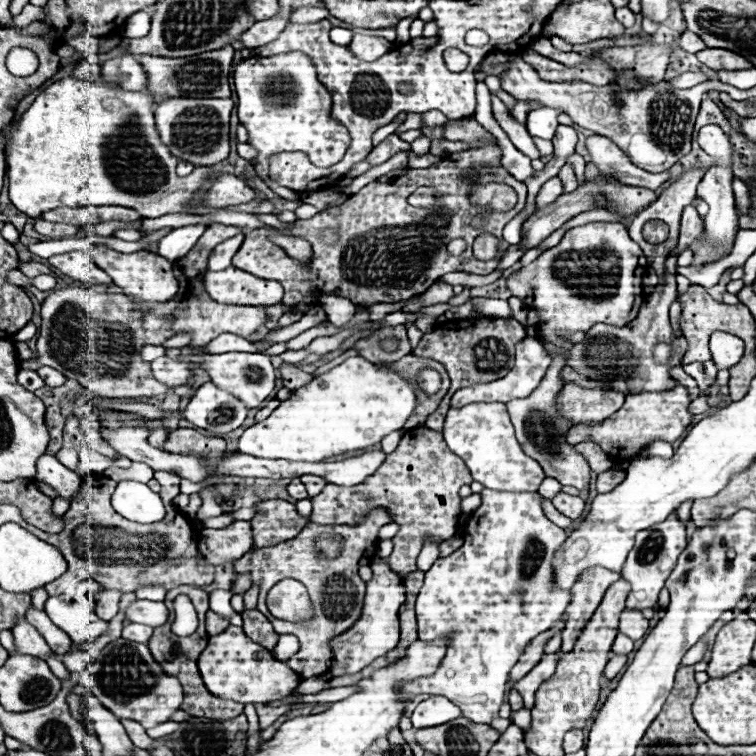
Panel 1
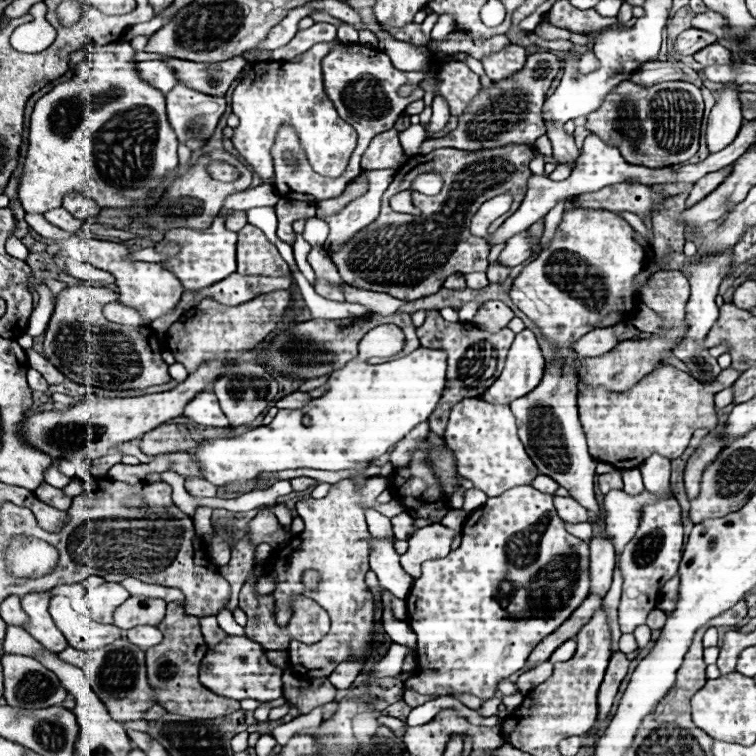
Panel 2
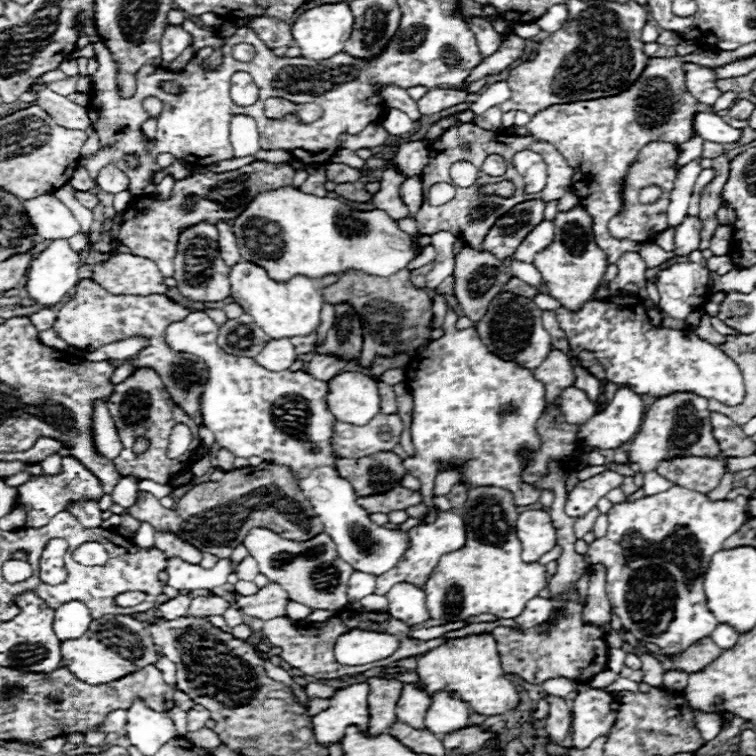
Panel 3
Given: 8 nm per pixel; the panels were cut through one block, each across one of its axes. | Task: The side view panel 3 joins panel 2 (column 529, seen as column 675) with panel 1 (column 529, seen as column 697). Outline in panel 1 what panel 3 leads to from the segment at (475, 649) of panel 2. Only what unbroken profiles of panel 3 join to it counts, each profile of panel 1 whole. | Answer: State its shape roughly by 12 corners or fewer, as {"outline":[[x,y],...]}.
{"outline":[[482,490],[434,562],[418,638],[446,638],[398,698],[446,696],[490,724],[552,628],[566,532],[538,492]]}

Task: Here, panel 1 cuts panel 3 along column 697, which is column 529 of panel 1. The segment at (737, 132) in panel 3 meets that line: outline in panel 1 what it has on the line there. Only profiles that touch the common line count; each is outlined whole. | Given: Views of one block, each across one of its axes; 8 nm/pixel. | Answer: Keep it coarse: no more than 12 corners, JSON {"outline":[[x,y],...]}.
{"outline":[[532,110],[526,122],[530,136],[552,140],[562,110]]}

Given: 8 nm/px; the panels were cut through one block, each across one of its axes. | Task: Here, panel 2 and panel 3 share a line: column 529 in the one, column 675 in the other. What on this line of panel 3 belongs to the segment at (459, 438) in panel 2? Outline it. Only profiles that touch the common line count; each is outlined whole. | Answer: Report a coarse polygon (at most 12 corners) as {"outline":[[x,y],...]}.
{"outline":[[676,456],[656,472],[672,484],[708,494],[728,456]]}

